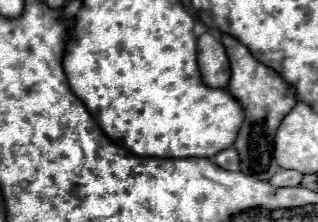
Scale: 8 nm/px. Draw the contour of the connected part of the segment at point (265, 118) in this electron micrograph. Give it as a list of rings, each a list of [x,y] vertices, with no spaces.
[[[222,35],[222,43],[226,47],[230,67],[232,67],[232,79],[228,83],[228,93],[244,107],[244,115],[246,115],[246,119],[240,127],[238,139],[234,141],[234,147],[240,155],[240,167],[244,173],[248,173],[252,177],[270,179],[276,173],[276,171],[272,171],[274,135],[276,135],[276,129],[278,129],[282,117],[296,105],[294,89],[290,85],[286,85],[282,81],[282,77],[278,77],[278,73],[274,73],[270,67],[256,61],[238,39],[234,39],[230,35]]]

